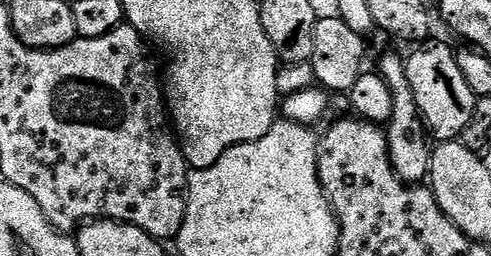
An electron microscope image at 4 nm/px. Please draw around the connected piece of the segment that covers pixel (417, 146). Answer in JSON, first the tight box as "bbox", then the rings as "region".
{"bbox":[379,56,433,185],"region":[[[385,56],[381,60],[379,71],[387,86],[391,86],[391,94],[395,98],[395,110],[391,112],[385,133],[389,143],[389,161],[395,174],[404,184],[420,185],[429,175],[429,167],[433,161],[433,148],[425,120],[415,102],[415,94],[411,94],[411,82],[407,82],[405,60],[402,57]]]}

